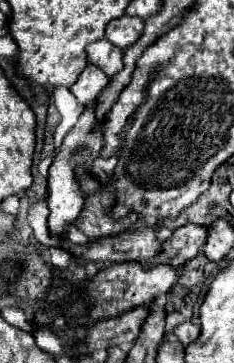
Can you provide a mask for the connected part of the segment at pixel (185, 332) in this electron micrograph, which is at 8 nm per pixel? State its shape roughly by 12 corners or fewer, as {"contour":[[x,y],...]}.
{"contour":[[182,323],[174,329],[184,345],[198,339],[200,327]]}

